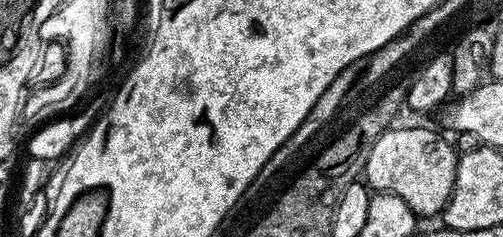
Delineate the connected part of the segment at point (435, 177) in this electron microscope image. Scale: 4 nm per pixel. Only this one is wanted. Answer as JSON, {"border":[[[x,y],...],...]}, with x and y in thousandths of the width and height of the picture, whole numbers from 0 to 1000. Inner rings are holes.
{"border":[[[773,532],[744,595],[720,688],[722,751],[742,810],[799,831],[827,911],[873,911],[903,797],[911,637],[851,536],[787,532]]]}

